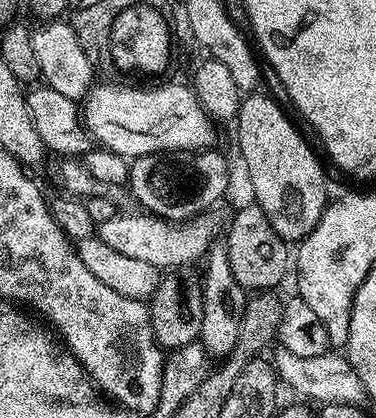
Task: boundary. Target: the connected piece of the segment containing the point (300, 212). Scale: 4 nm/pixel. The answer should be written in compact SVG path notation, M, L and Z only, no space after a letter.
M255 90L243 95L242 105L238 108L238 148L242 151L242 160L246 163L246 176L250 179L250 188L254 191L253 203L264 210L268 222L272 222L272 230L281 240L301 242L320 222L322 211L326 208L326 172L318 161L310 144L298 133L298 128L286 117L286 112L270 96L261 96Z

